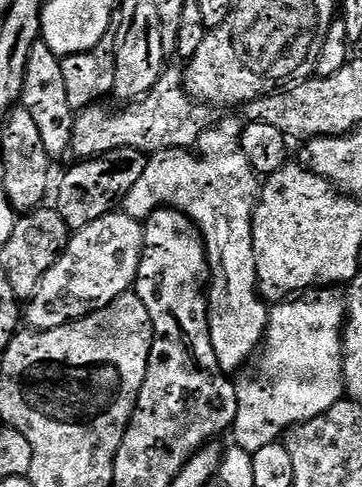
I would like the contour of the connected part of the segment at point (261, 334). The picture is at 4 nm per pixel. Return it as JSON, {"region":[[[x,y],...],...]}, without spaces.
{"region":[[[210,129],[200,136],[198,146],[203,147],[203,156],[200,159],[191,155],[195,153],[190,150],[181,148],[152,154],[145,165],[145,173],[141,173],[137,185],[129,189],[121,207],[126,215],[137,220],[144,218],[143,203],[147,203],[148,212],[158,211],[161,207],[173,207],[188,215],[198,227],[200,235],[203,236],[203,246],[207,249],[207,261],[213,279],[215,275],[215,284],[212,287],[210,284],[207,291],[207,316],[211,319],[213,353],[217,353],[219,368],[224,373],[232,373],[231,371],[237,370],[251,354],[254,356],[260,350],[267,333],[269,307],[257,290],[255,250],[251,232],[255,204],[259,202],[261,179],[249,165],[249,157],[245,157],[238,138],[234,134],[226,135],[225,132],[217,130]]]}

